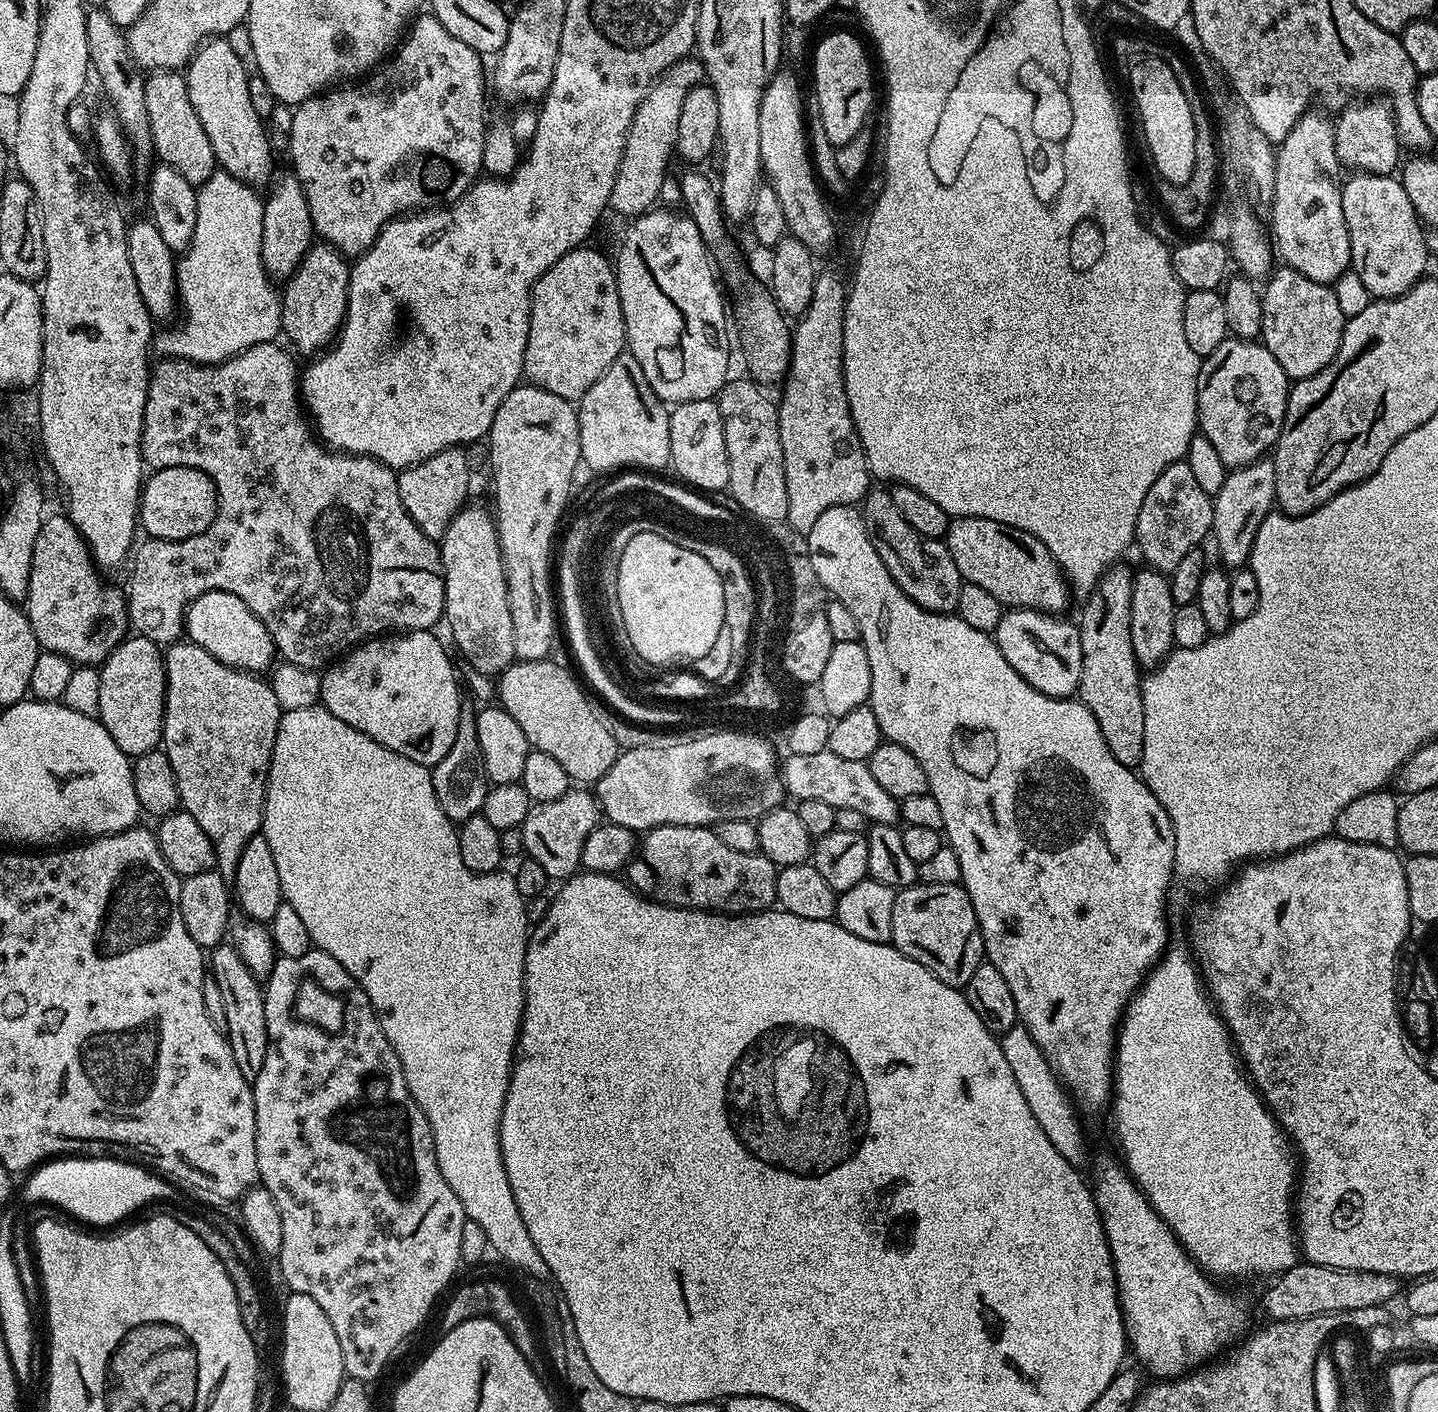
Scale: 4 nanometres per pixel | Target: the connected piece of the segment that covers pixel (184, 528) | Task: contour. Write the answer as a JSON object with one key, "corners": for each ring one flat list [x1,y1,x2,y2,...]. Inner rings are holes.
{"corners":[[186,466,157,468,143,481,138,524,153,540,185,540,207,530,214,522,217,506,214,482,202,470]]}

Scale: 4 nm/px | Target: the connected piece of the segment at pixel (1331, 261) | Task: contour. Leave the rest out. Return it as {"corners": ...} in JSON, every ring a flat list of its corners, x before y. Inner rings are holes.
{"corners":[[1309,110,1286,134,1286,138,1276,148,1276,173,1274,174,1274,190,1272,191,1272,228,1270,224,1270,240,1274,252,1280,256,1287,267,1298,274,1310,278,1310,282,1318,282,1329,286,1335,285,1336,279,1349,271,1352,263,1350,254,1350,234,1346,230,1346,214,1342,214,1341,185,1336,184,1335,176,1342,172,1338,162,1338,154,1334,150,1333,121,1327,120,1320,110]]}

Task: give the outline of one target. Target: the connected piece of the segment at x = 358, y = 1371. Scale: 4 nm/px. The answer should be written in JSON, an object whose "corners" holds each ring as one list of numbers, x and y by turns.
{"corners":[[319,950,302,954,302,958,280,956,271,975,266,978,264,1009,268,1023,266,1062,262,1062,262,1070,258,1070,258,1078,251,1081,251,1085,254,1094,259,1183,270,1190,270,1194,274,1194,274,1202,278,1202,278,1214,282,1214,282,1250,278,1257,280,1276,289,1284,292,1292,314,1298,314,1302,322,1306,326,1318,330,1318,330,1326,334,1326,334,1334,338,1334,338,1346,342,1346,347,1379,373,1382,383,1374,388,1359,399,1350,400,1343,423,1326,436,1299,445,1295,444,1287,451,1282,456,1267,461,1267,462,1226,466,1219,462,1202,458,1202,458,1194,454,1194,446,1178,442,1178,442,1170,438,1170,430,1122,406,1086,402,1062,382,1030,380,1017,366,990,354,982,350,973,342,970,342,962]]}

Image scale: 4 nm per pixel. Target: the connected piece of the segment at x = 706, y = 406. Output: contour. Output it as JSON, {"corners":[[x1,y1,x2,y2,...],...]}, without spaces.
{"corners":[[715,399,695,400,677,404,671,409,670,454,671,467,681,476,685,485,704,494,727,489,730,478,730,462,726,458,726,434,722,434,722,414]]}

